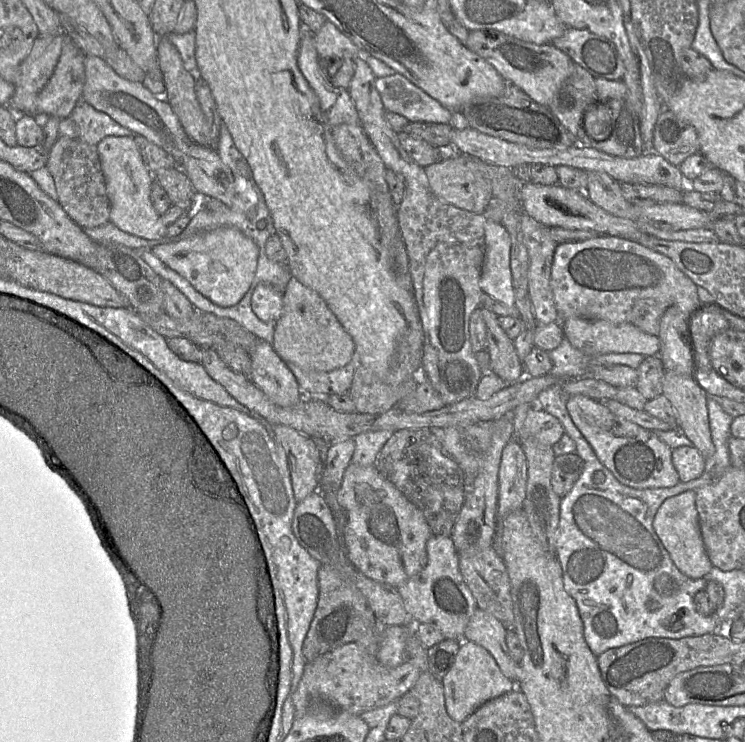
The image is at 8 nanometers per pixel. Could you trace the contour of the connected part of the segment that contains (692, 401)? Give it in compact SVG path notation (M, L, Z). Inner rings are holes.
M665 371L662 395L671 402L678 427L705 459L711 457L715 447L708 421L708 394L699 386L694 376L677 375Z

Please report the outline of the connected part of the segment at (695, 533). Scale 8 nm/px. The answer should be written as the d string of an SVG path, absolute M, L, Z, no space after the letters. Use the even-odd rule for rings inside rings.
M686 490L667 498L658 508L653 520L654 531L673 563L684 575L692 579L705 577L713 566L703 543L695 496L694 490Z

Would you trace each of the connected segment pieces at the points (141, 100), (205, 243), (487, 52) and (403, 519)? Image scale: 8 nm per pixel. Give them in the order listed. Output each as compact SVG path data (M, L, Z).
M85 55L84 68L85 82L82 100L129 129L132 132L131 135L143 136L164 149L174 157L176 168L180 168L181 151L188 144L189 137L169 102L165 98L155 97L143 83L122 78L102 58Z
M221 226L179 240L166 239L151 251L165 265L185 277L202 295L222 307L236 305L247 293L259 257L257 244L232 226Z
M470 30L464 44L490 63L507 81L535 102L549 106L573 71L574 62L552 43L535 44L494 30Z
M350 463L337 501L345 511L345 525L340 530L345 553L362 574L397 588L426 566L426 543L433 534L423 514L373 465Z

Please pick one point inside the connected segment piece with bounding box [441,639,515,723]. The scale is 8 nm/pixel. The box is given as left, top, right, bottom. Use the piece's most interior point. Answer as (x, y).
(474, 678)

